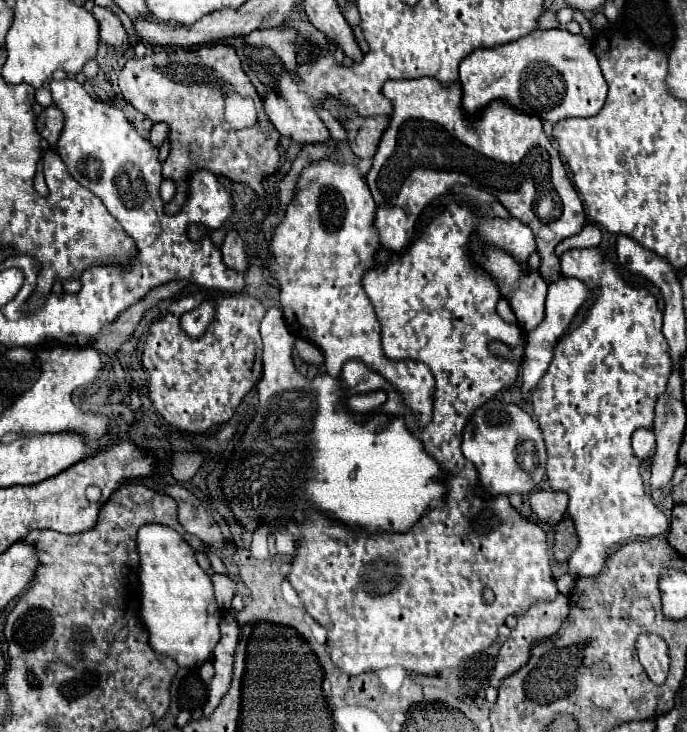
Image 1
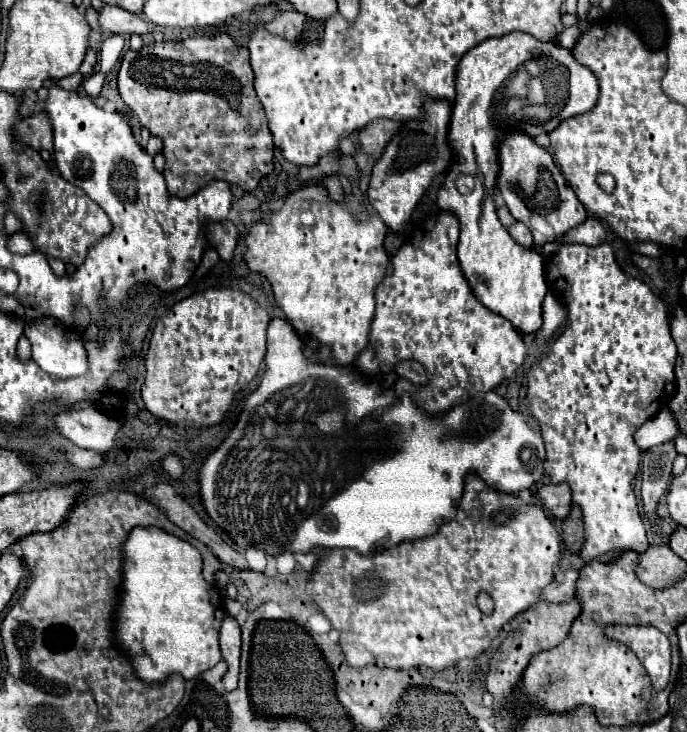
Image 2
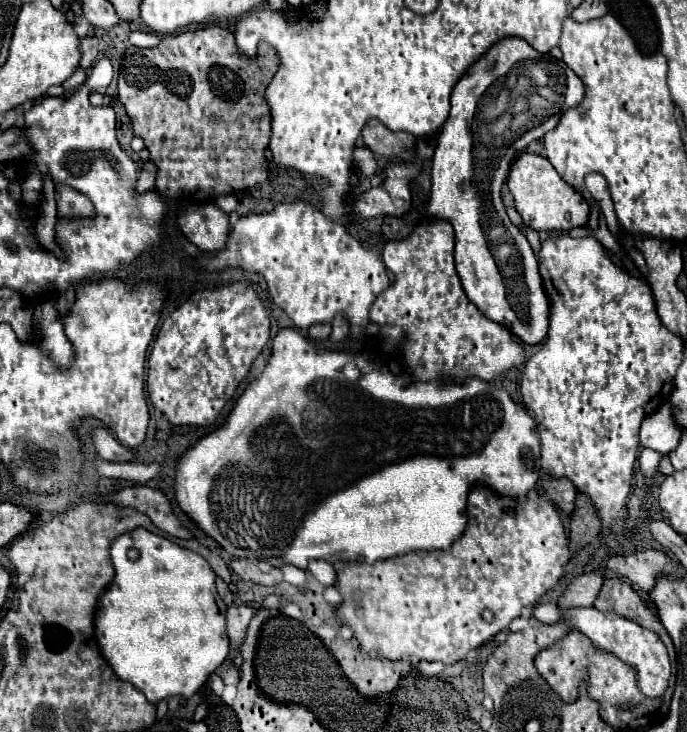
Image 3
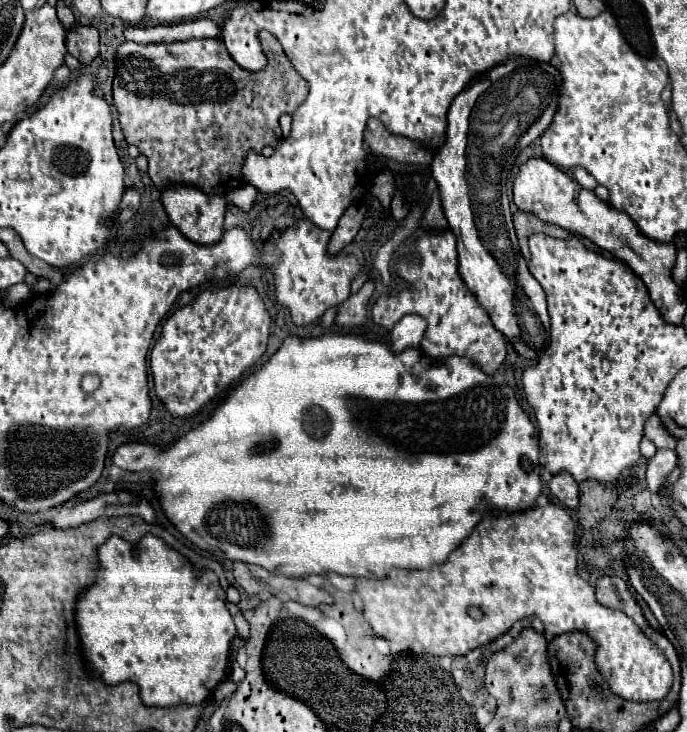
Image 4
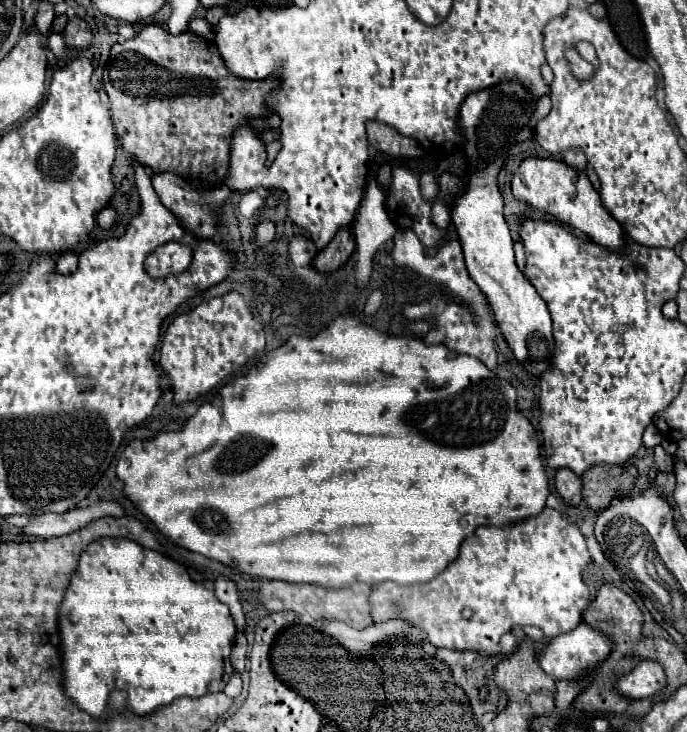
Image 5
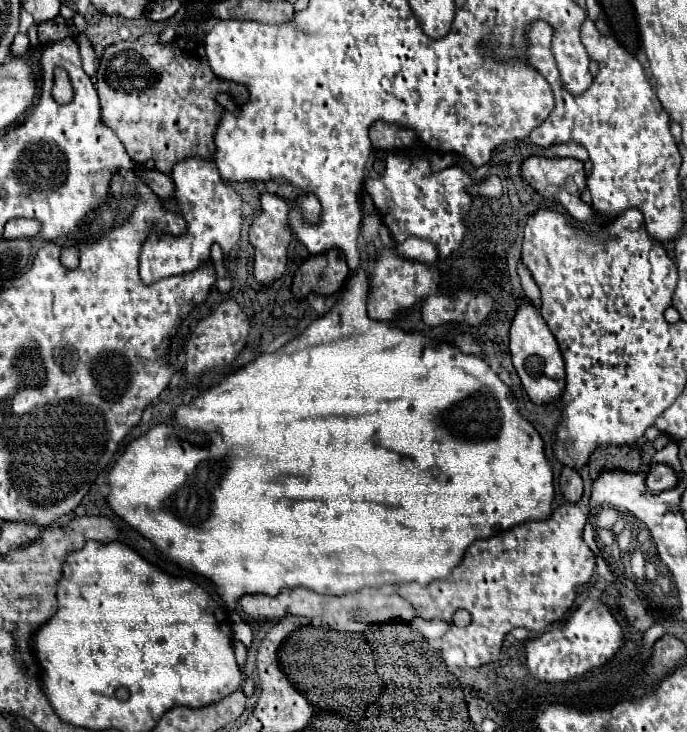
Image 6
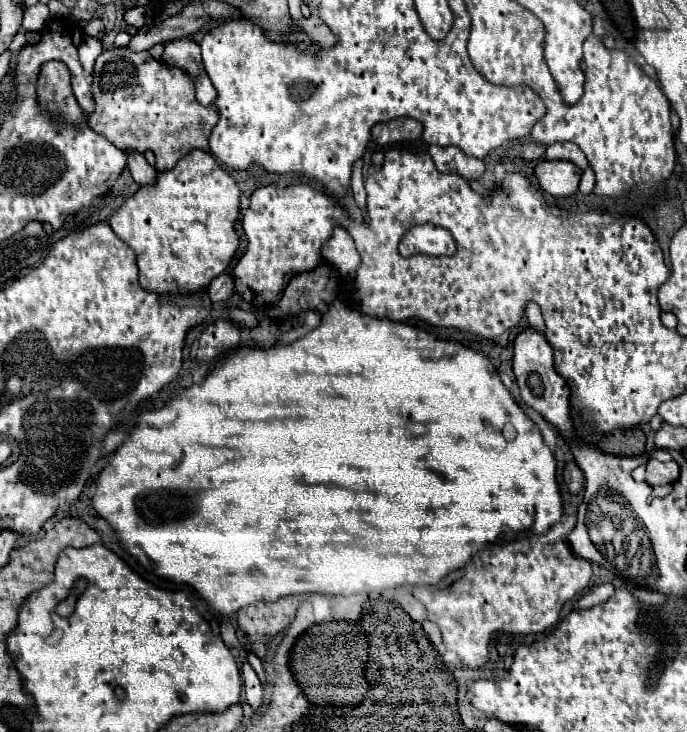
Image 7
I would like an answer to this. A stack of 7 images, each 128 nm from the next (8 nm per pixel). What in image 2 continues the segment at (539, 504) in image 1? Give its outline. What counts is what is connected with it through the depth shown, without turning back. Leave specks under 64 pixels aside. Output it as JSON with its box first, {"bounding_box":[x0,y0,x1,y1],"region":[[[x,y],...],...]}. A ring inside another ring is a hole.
{"bounding_box":[538,484,572,520],"region":[[[546,484],[538,490],[538,500],[548,508],[556,518],[564,520],[570,512],[572,496],[568,484]]]}

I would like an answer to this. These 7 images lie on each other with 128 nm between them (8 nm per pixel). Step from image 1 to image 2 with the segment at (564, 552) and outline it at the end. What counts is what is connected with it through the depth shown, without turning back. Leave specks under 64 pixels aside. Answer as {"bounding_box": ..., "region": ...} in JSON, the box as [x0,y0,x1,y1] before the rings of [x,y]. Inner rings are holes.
{"bounding_box":[562,504,584,552],"region":[[[572,504],[572,510],[568,518],[562,522],[562,536],[566,542],[568,552],[580,552],[584,544],[584,522],[582,522],[582,510],[578,504]]]}

